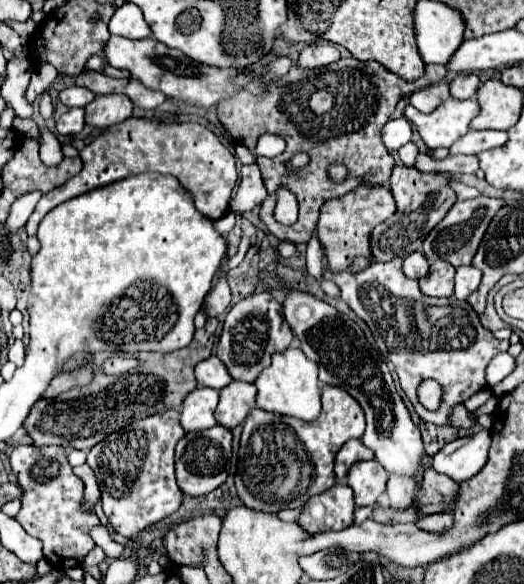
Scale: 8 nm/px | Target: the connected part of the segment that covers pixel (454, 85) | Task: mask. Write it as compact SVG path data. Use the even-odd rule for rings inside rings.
M457 74L457 78L449 84L451 86L451 96L457 100L467 100L473 98L481 86L479 76L475 74Z

